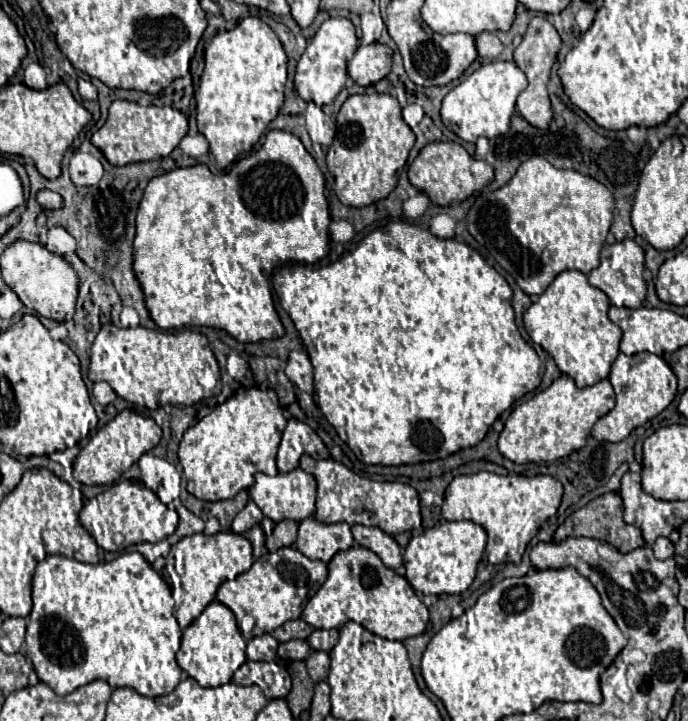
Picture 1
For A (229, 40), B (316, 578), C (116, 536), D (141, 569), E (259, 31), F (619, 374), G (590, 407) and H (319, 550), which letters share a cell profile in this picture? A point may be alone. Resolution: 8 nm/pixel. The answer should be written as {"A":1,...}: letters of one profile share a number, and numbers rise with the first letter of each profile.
{"A":1,"B":2,"C":3,"D":4,"E":1,"F":5,"G":6,"H":7}

